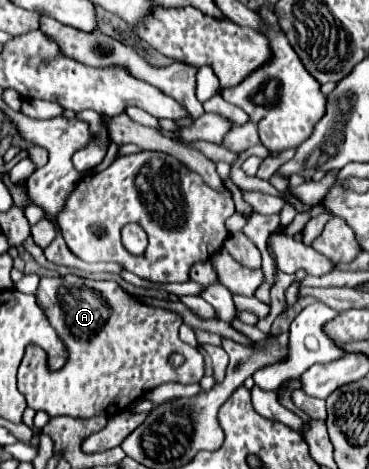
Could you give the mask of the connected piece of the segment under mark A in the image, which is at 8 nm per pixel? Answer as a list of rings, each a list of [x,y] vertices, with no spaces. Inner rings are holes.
[[[79,276],[41,278],[35,298],[37,298],[37,304],[43,308],[49,324],[67,342],[67,348],[71,354],[67,364],[57,372],[49,372],[45,368],[45,352],[35,344],[27,346],[25,356],[21,360],[19,374],[17,374],[19,392],[25,396],[29,408],[43,410],[49,414],[49,418],[55,418],[55,416],[91,418],[97,414],[103,414],[109,418],[119,412],[125,412],[143,394],[147,394],[149,390],[153,390],[163,382],[197,384],[203,376],[203,356],[199,354],[197,348],[191,348],[189,344],[179,340],[177,330],[183,324],[183,318],[177,312],[151,308],[147,304],[137,302],[113,280],[95,282]],[[171,354],[181,354],[185,362],[173,368],[173,364],[169,362]]]

